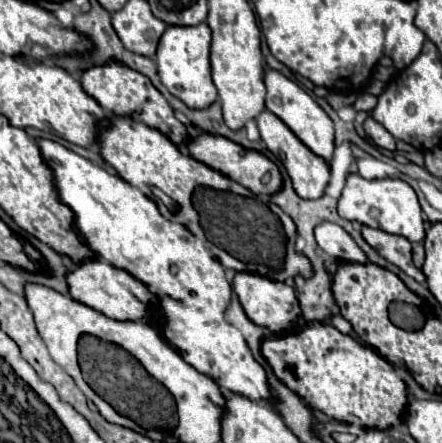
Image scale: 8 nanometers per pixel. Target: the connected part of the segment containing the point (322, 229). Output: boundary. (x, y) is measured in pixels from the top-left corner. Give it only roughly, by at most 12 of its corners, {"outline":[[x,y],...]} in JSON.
{"outline":[[332,222],[314,230],[318,246],[336,260],[366,264],[350,234]]}

